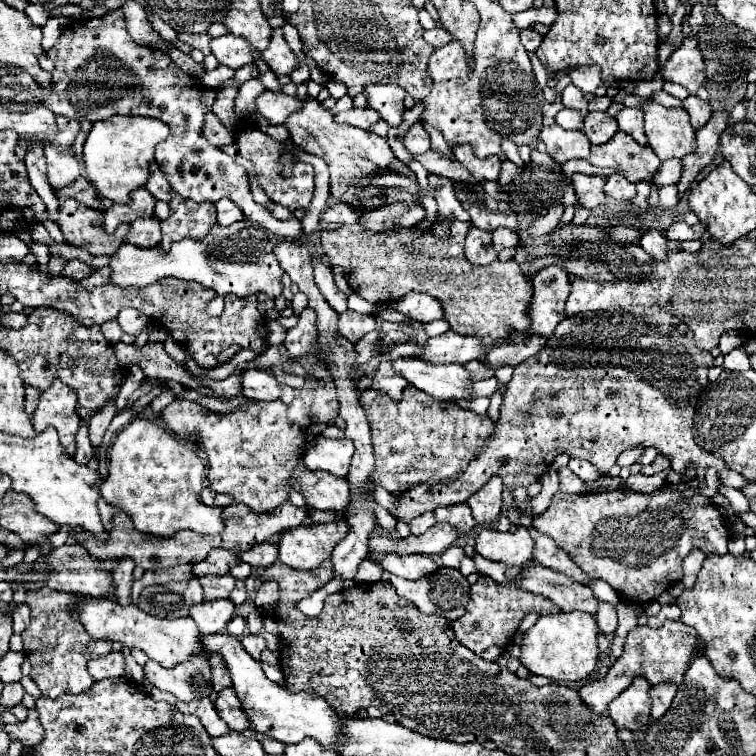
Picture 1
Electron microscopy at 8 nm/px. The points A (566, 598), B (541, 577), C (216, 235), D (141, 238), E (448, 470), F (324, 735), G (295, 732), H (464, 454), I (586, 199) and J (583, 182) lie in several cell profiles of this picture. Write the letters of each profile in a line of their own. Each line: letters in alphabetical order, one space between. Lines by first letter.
A B
C
D
E H
F G
I J

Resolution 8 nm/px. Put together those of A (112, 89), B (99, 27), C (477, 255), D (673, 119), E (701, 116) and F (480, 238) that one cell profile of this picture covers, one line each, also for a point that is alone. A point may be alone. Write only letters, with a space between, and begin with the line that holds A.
A B
C F
D
E

